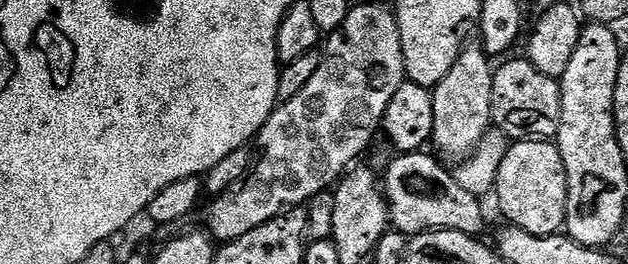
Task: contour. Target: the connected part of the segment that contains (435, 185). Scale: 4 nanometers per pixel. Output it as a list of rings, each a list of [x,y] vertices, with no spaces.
[[[416,151],[410,154],[400,154],[396,156],[388,166],[388,170],[386,172],[386,197],[388,207],[389,207],[389,217],[393,227],[397,230],[403,232],[403,234],[407,234],[410,238],[416,237],[419,234],[424,234],[426,231],[430,230],[444,230],[444,229],[452,229],[454,231],[464,231],[467,234],[481,235],[482,230],[486,224],[486,220],[484,218],[484,210],[482,208],[483,201],[481,197],[478,197],[474,194],[471,194],[469,191],[463,189],[458,182],[456,182],[453,173],[447,168],[447,170],[442,166],[444,165],[437,157],[433,158],[428,155],[428,152]]]

